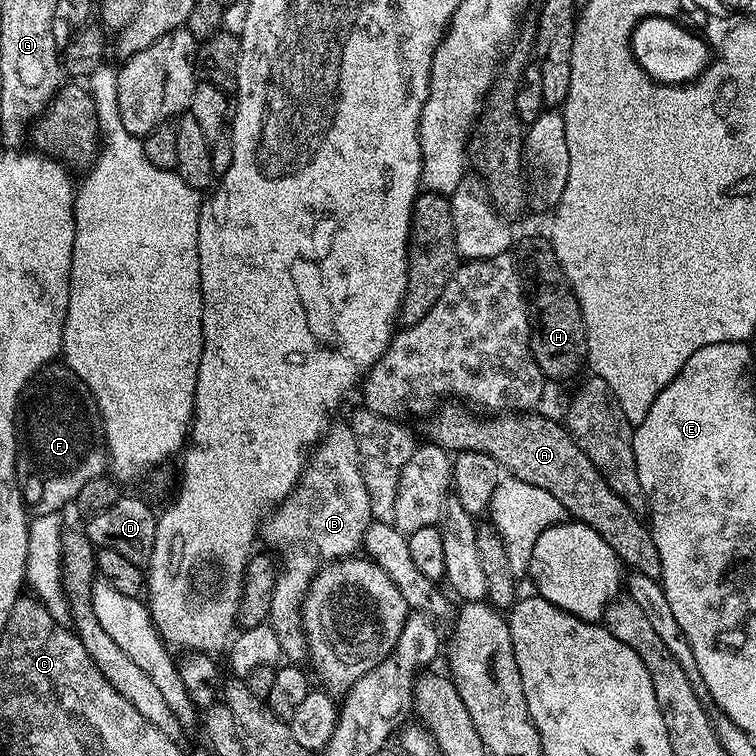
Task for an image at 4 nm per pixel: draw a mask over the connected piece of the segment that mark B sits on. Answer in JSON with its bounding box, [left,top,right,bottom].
[260,423,372,662]

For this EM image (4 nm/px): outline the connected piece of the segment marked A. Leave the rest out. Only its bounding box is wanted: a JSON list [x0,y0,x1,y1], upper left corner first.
[427,402,662,578]

